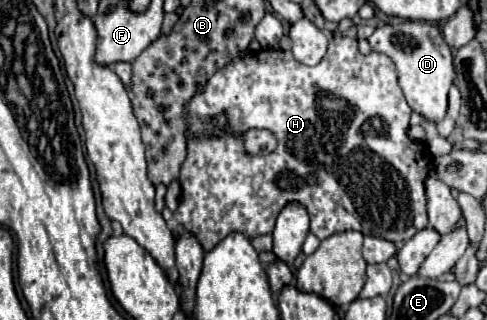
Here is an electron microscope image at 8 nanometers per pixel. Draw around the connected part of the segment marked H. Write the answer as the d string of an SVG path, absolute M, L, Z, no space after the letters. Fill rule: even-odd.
M335 36L329 42L327 54L323 56L323 60L317 66L303 66L301 62L297 62L293 58L291 52L285 52L285 50L261 50L257 54L243 56L241 60L231 62L227 68L223 68L217 74L213 74L209 78L207 88L187 104L189 136L193 136L193 140L189 142L189 154L187 154L187 160L185 160L183 168L181 168L181 200L179 200L179 208L175 210L175 220L187 232L191 232L197 238L197 242L201 244L201 248L205 252L209 252L209 250L213 250L215 244L219 244L225 236L229 236L233 232L241 232L247 238L255 238L259 234L271 234L275 218L281 212L281 208L287 202L301 202L307 208L309 216L311 216L311 232L317 238L321 238L321 240L331 236L331 234L335 234L335 232L359 230L365 236L379 236L379 238L385 238L385 240L391 240L391 242L403 242L403 240L415 236L419 230L427 228L425 176L429 176L429 172L433 170L433 160L431 160L431 154L429 154L427 146L425 144L417 144L417 142L409 140L409 136L407 136L411 112L413 110L409 108L409 104L407 104L407 100L405 100L405 96L403 96L403 92L399 88L397 70L395 70L393 60L389 60L389 56L379 54L379 52L371 52L371 54L363 56L357 50L357 40L355 38ZM217 114L227 114L233 132L237 132L237 134L241 134L241 132L245 132L249 128L267 128L267 130L271 130L277 136L277 142L279 142L277 150L267 154L267 156L251 156L251 154L245 152L241 136L233 136L231 132L227 132L221 138L213 138L211 136L213 134L211 132L213 126L209 124L209 118L217 116Z

